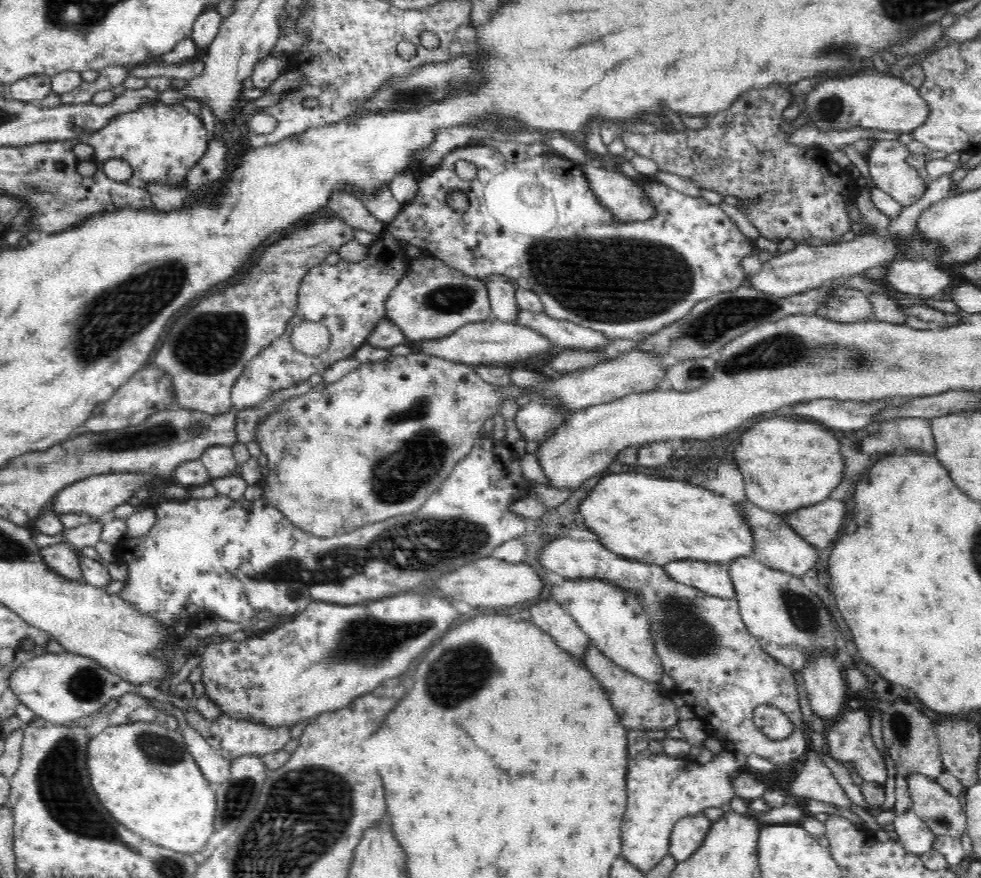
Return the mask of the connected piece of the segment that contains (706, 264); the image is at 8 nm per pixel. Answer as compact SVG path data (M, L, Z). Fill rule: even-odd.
M467 144L448 148L448 152L444 152L436 164L420 166L416 181L419 185L417 195L409 203L403 204L398 216L386 223L382 234L366 248L366 260L346 262L340 259L335 265L322 262L307 269L297 284L296 309L286 324L287 330L282 337L248 360L232 384L229 402L236 412L259 406L274 391L295 387L314 374L322 375L326 368L332 366L332 362L352 357L366 343L371 330L384 318L385 297L410 270L410 258L402 244L420 248L462 275L483 280L493 273L507 276L515 285L530 289L540 297L546 316L600 331L611 339L630 340L648 338L658 330L684 319L696 303L742 286L747 274L740 262L746 256L757 253L754 241L744 236L717 204L701 196L682 194L656 182L640 184L643 196L653 208L651 217L636 221L634 228L631 224L614 223L607 210L603 210L591 196L592 191L586 185L580 165L560 154L542 153L526 160L510 162L496 147ZM460 160L472 162L472 176L468 176L468 180L456 174L456 164L460 164ZM452 192L466 192L470 196L470 208L466 214L456 214L448 208L446 195ZM305 321L321 323L329 330L329 347L318 357L306 355L290 343L292 330Z

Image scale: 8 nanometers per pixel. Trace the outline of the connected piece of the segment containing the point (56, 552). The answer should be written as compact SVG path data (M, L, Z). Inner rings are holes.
M68 543L54 544L46 546L41 550L42 563L49 568L50 572L70 579L72 581L81 580L81 560L79 556L88 556L87 551L77 550Z

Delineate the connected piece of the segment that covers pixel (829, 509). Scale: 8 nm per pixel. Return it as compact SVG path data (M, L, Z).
M826 499L806 508L782 512L781 518L810 547L824 550L840 536L846 520L846 504L840 500Z

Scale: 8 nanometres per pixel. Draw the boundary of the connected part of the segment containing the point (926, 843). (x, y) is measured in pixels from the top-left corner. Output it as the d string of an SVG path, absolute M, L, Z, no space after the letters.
M914 810L896 815L893 825L898 834L899 843L908 852L920 857L933 848L935 834Z

